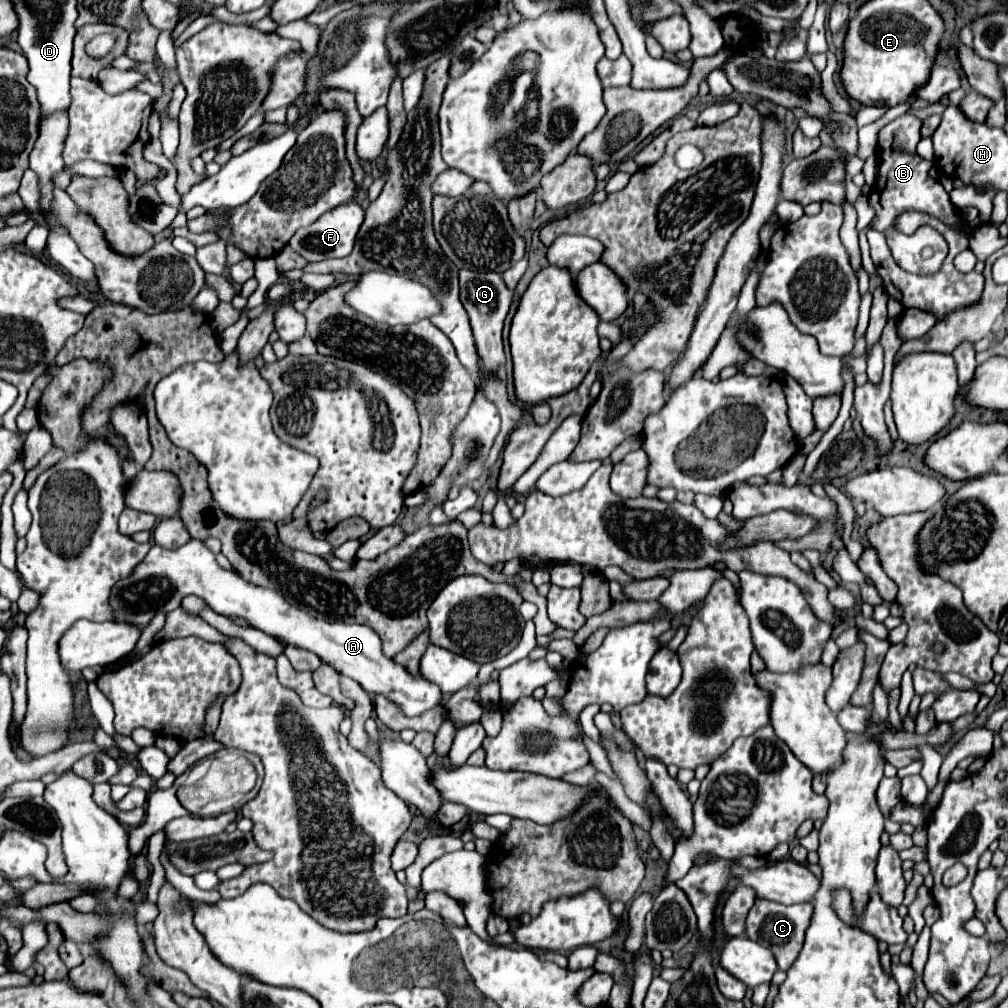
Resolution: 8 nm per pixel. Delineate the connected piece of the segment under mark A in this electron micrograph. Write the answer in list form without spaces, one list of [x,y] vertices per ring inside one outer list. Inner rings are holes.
[[[188,540],[176,550],[152,546],[142,564],[134,568],[128,580],[118,580],[110,594],[110,606],[114,606],[114,622],[140,624],[140,628],[148,626],[158,612],[180,608],[184,596],[200,596],[214,612],[222,616],[246,618],[254,628],[276,636],[286,644],[318,654],[320,660],[332,666],[338,674],[354,678],[370,694],[384,696],[408,718],[422,716],[424,712],[442,706],[444,702],[444,694],[436,684],[430,684],[420,674],[412,676],[402,664],[388,660],[380,650],[378,634],[368,626],[326,622],[308,616],[306,612],[288,604],[280,594],[254,586],[242,580],[238,574],[220,568],[214,560],[214,554],[202,544],[202,540]]]

